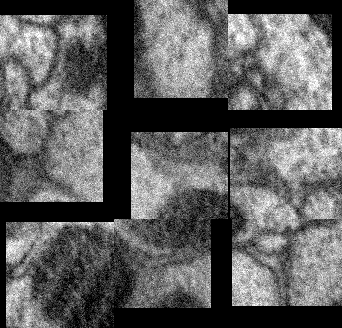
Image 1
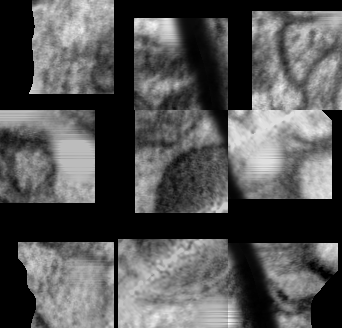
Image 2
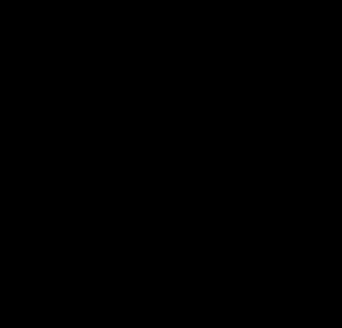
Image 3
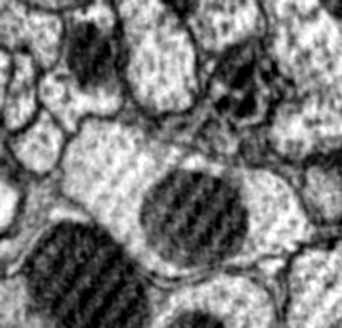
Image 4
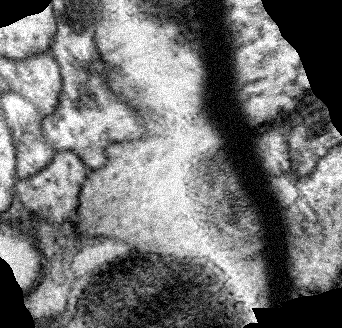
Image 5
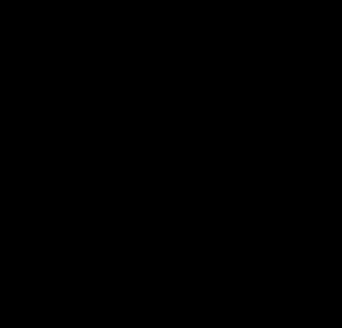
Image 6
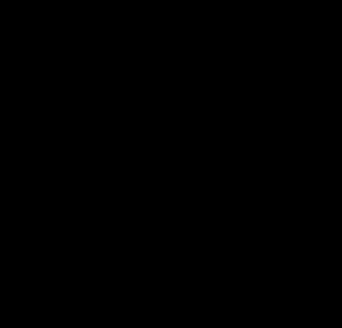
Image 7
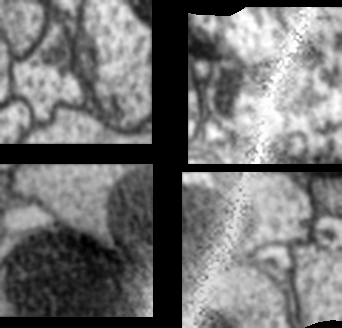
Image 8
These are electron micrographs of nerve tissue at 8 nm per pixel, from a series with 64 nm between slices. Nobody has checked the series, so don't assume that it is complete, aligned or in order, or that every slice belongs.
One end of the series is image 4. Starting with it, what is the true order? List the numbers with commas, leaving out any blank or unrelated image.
4, 1, 2, 5, 8

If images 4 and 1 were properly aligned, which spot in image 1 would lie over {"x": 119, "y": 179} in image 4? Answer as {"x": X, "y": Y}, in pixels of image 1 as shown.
{"x": 136, "y": 201}

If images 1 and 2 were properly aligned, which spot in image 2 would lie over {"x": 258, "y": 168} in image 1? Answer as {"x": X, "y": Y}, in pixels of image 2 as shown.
{"x": 145, "y": 127}

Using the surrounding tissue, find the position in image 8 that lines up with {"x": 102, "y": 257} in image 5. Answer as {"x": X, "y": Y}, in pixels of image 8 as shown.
{"x": 35, "y": 221}

